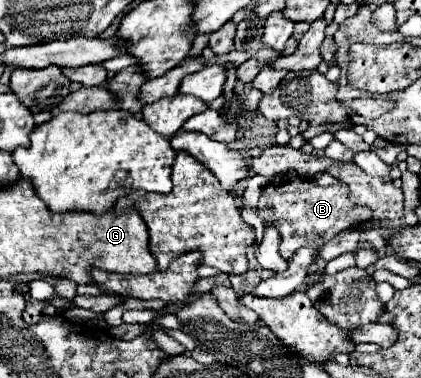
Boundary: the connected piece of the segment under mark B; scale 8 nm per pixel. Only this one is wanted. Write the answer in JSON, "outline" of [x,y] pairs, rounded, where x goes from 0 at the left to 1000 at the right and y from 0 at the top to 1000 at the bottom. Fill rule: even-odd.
{"outline":[[[689,458],[656,466],[651,474],[660,474],[660,481],[646,479],[637,487],[622,503],[613,534],[613,550],[651,550],[651,571],[637,587],[656,593],[665,614],[665,677],[675,688],[689,688],[717,646],[732,646],[755,624],[784,635],[803,614],[822,603],[850,603],[860,587],[884,577],[884,561],[874,550],[850,545],[827,524],[827,497],[817,481],[798,481],[789,492],[755,492],[746,476],[705,466]]]}

